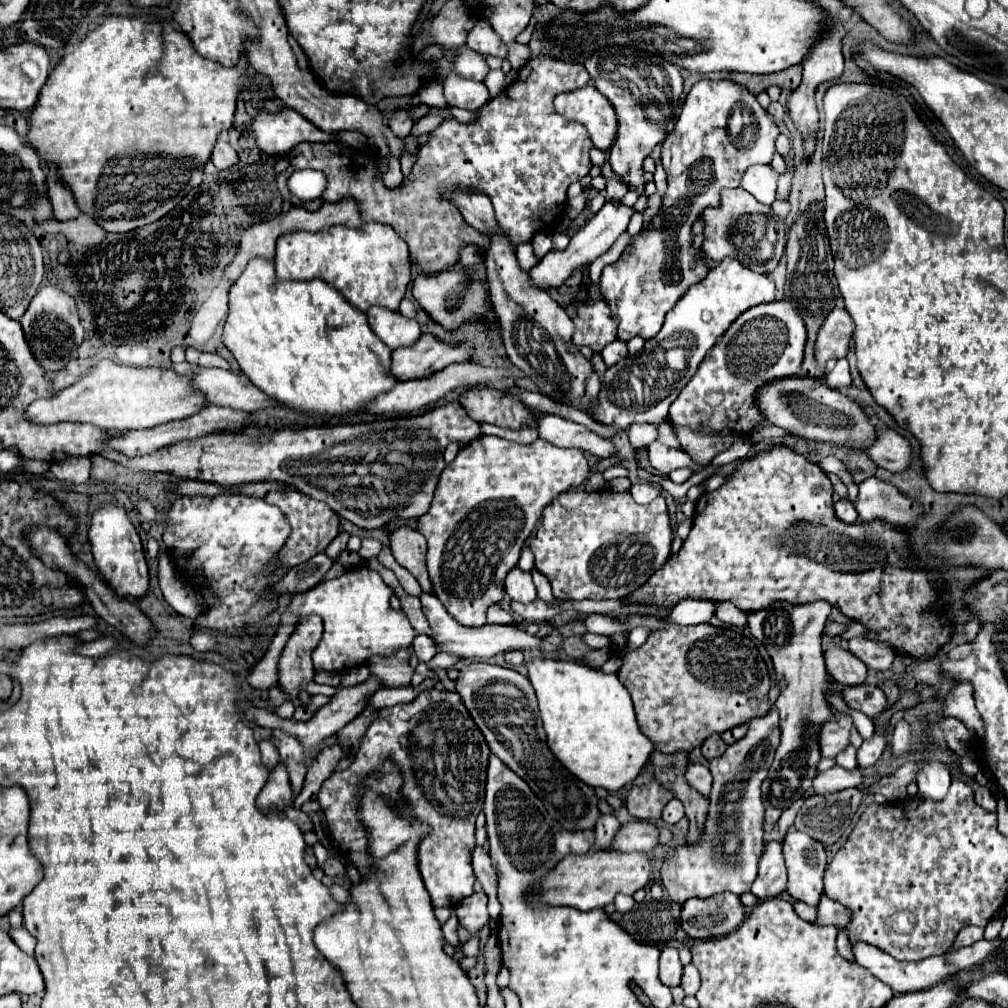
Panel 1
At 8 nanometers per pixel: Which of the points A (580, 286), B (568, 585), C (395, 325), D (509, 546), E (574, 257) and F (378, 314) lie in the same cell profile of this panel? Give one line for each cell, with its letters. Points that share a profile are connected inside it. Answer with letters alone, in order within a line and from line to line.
A
B
C F
D
E

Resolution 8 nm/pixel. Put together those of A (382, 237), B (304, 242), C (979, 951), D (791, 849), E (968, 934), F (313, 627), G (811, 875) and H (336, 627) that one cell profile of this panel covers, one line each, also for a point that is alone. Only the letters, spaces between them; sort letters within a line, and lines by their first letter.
A B
C
D G
E
F
H

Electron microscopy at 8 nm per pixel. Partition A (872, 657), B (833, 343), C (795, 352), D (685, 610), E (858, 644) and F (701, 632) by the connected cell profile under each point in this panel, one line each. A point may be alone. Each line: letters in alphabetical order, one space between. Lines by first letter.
A E
B
C
D
F

